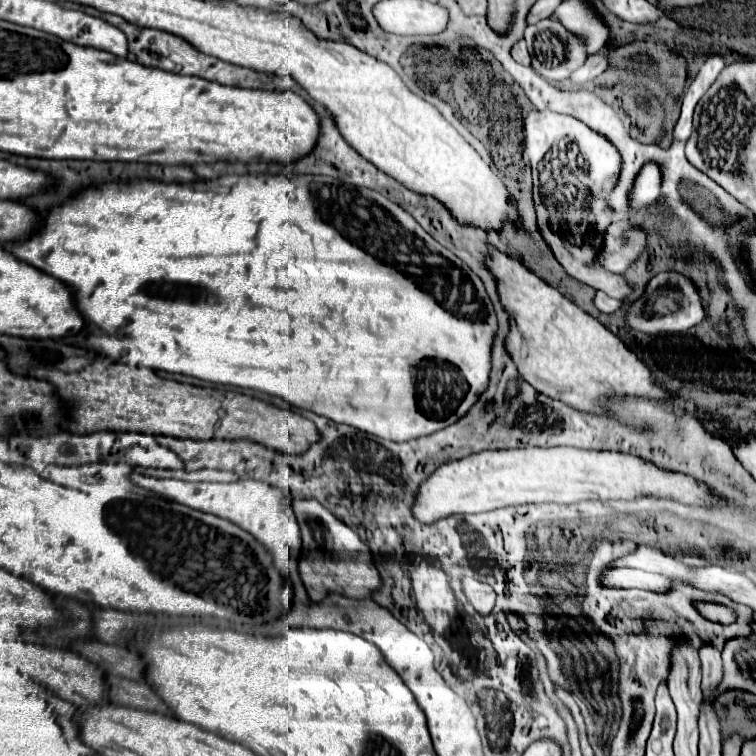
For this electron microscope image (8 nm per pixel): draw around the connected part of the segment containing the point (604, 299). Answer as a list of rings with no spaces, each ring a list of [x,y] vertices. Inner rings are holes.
[[[596,291],[594,305],[596,305],[602,313],[612,313],[612,311],[616,311],[616,309],[620,309],[620,307],[622,307],[622,301],[612,299],[612,297],[608,297],[608,295],[606,295],[606,293],[602,293],[602,291]]]

